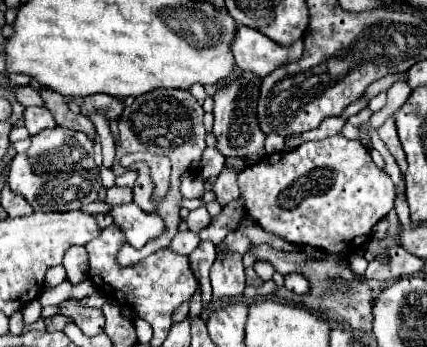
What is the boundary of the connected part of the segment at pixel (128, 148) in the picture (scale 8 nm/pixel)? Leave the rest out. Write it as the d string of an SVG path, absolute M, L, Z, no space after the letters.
M152 90L150 94L142 94L142 98L136 98L132 106L126 106L122 116L118 118L118 146L116 162L112 166L112 172L116 176L126 172L118 170L118 160L130 152L164 154L172 160L170 190L166 194L164 206L156 208L156 214L162 214L162 218L180 218L180 182L184 176L190 176L198 168L200 156L206 148L206 130L202 126L202 116L202 106L188 90Z

